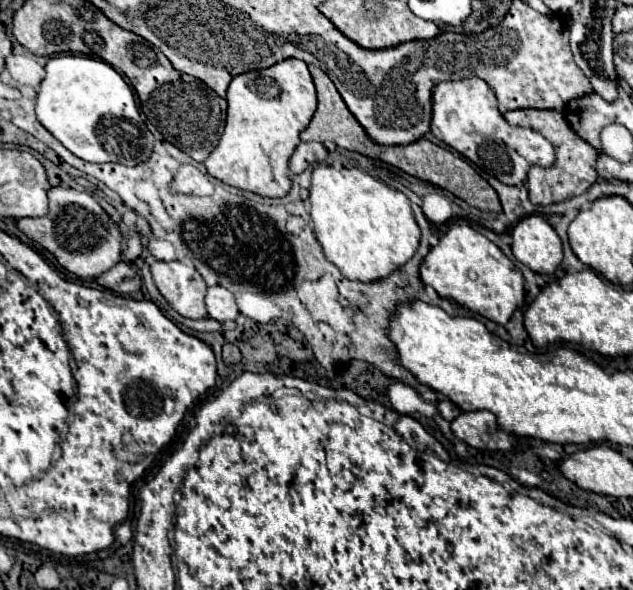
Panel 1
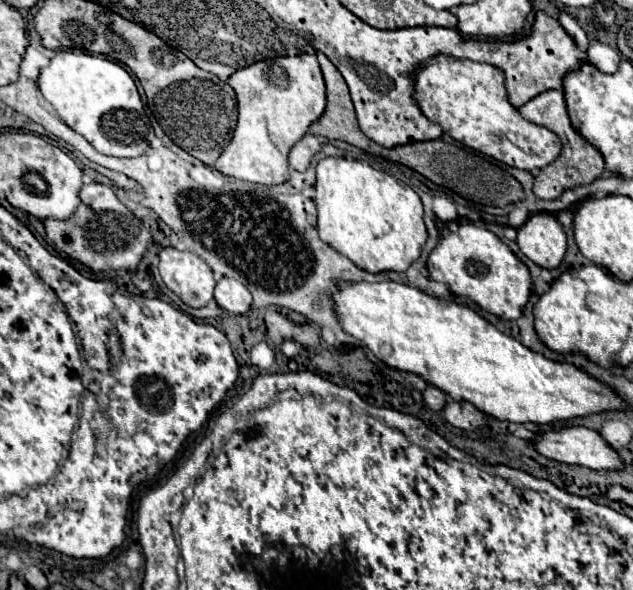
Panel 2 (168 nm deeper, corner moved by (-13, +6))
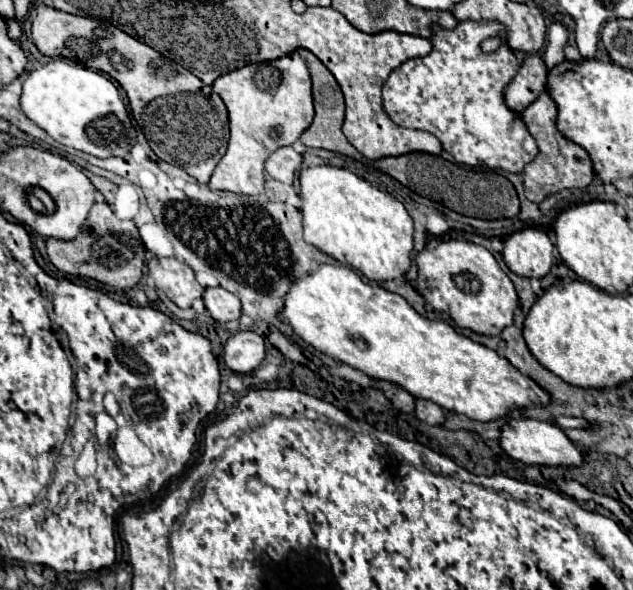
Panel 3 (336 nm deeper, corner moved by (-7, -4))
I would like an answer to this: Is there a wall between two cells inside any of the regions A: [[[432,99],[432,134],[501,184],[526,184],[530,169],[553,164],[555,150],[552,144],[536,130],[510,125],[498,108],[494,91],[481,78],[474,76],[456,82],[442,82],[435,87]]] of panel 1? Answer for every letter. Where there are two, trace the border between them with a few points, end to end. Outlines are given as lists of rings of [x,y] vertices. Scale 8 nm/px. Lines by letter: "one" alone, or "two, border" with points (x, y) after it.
A: one

